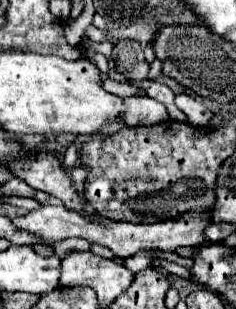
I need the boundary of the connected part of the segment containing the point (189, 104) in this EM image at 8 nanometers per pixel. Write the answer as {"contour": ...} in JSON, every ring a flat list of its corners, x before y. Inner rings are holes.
{"contour":[[176,92,176,106,188,116,188,122,192,126,206,126,212,120,212,112,198,100,194,100,190,94,186,92]]}

